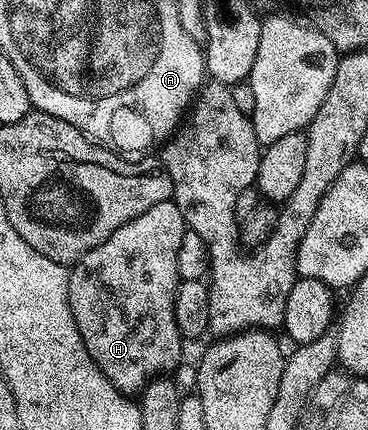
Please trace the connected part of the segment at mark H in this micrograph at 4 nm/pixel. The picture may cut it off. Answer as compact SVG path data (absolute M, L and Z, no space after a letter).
M173 199L164 200L159 202L159 206L151 206L151 210L143 210L143 214L139 214L139 218L131 218L131 222L119 226L119 230L115 230L111 234L111 238L107 238L107 242L95 246L95 250L87 250L87 254L79 257L76 264L69 268L69 309L75 318L75 326L79 326L83 346L87 346L87 354L91 354L95 366L99 366L99 370L103 370L103 374L109 379L111 386L115 386L121 393L140 393L141 389L146 384L150 384L152 380L169 374L169 371L181 360L183 341L179 334L179 326L175 322L175 294L181 280L177 269L179 242L183 242L183 234L186 230L187 225L177 203Z

